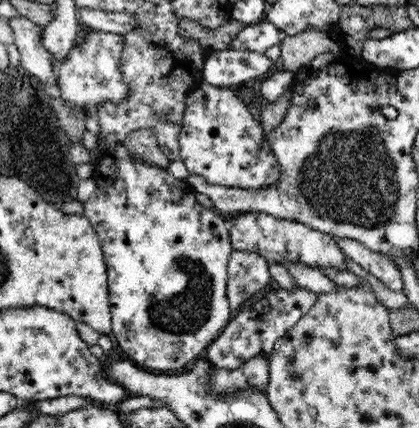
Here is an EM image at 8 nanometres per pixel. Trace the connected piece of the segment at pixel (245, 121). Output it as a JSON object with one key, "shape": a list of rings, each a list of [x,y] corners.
{"shape":[[[203,83],[189,93],[179,143],[181,161],[187,165],[189,175],[205,177],[211,185],[259,189],[273,187],[281,179],[281,169],[261,125],[253,121],[247,105],[231,89],[217,89]]]}

